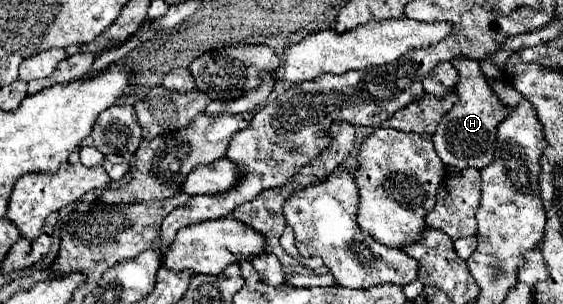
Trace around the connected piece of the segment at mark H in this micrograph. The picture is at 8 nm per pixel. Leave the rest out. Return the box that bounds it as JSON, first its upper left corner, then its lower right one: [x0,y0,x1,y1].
[433,59,509,169]

